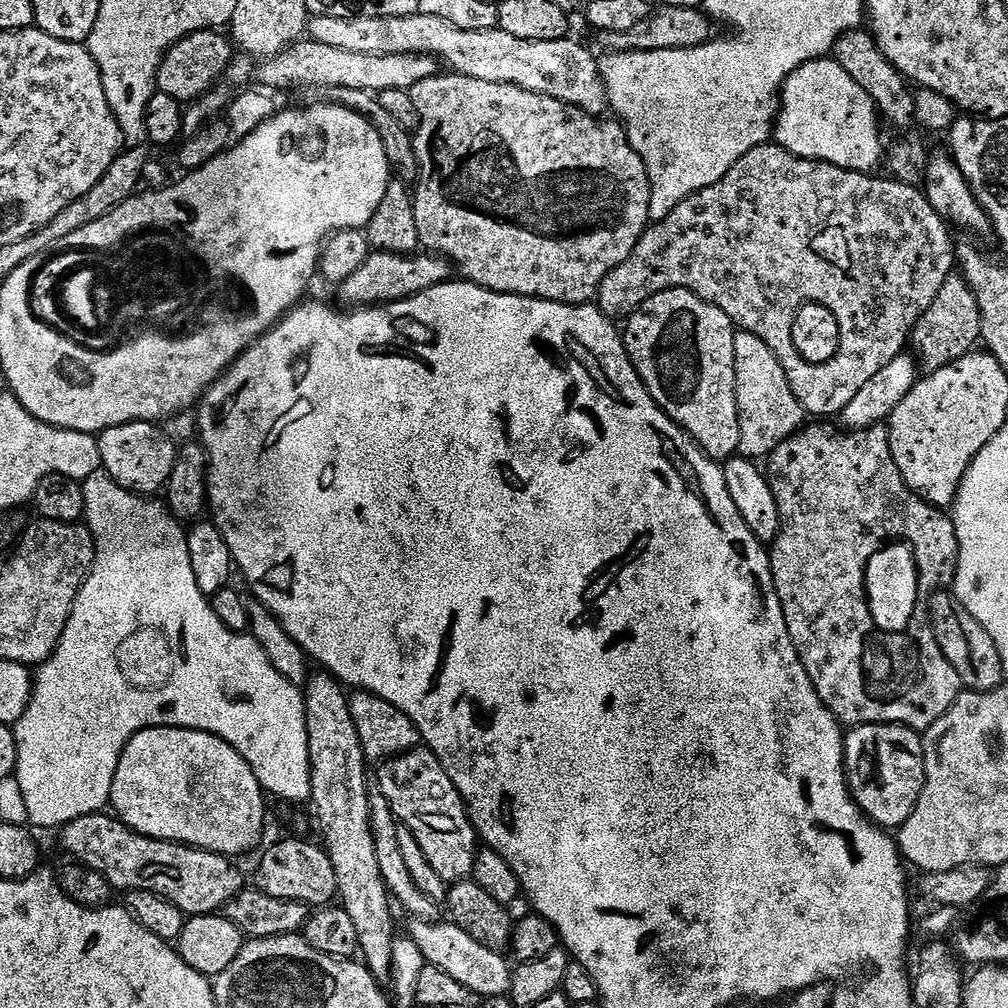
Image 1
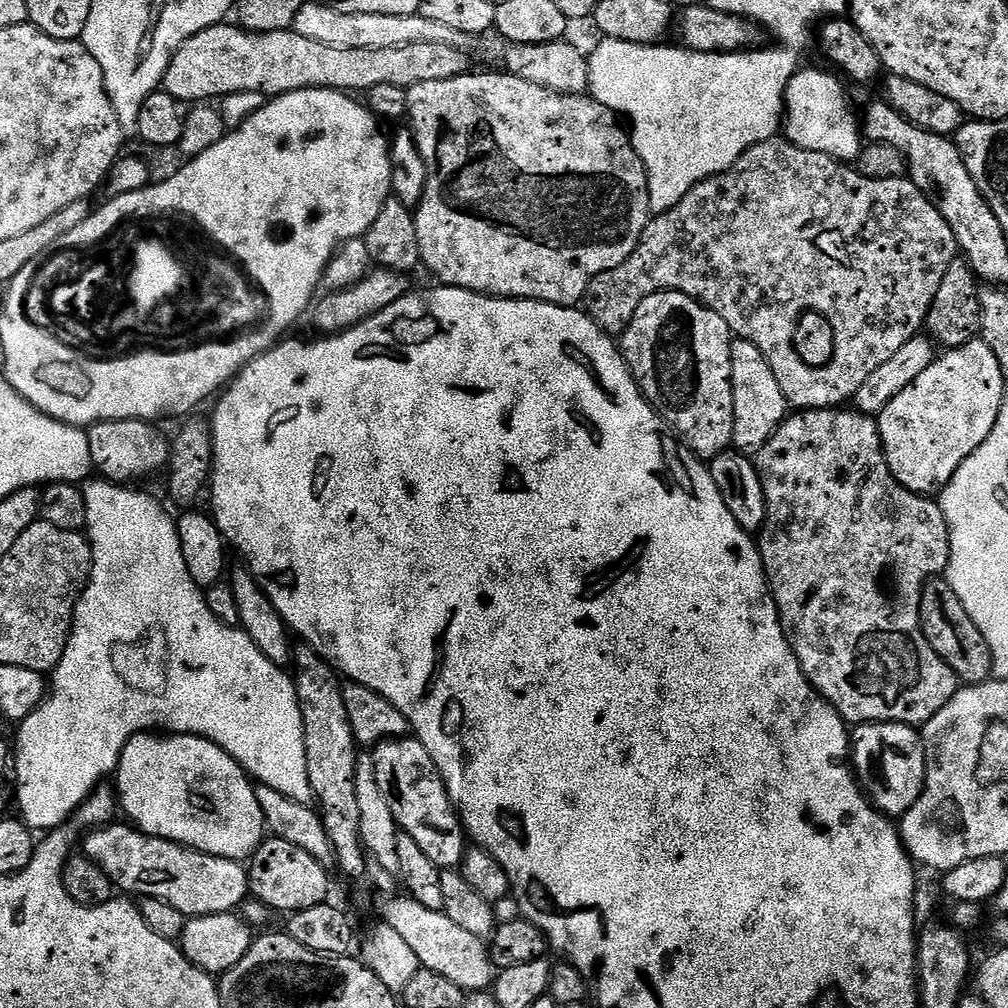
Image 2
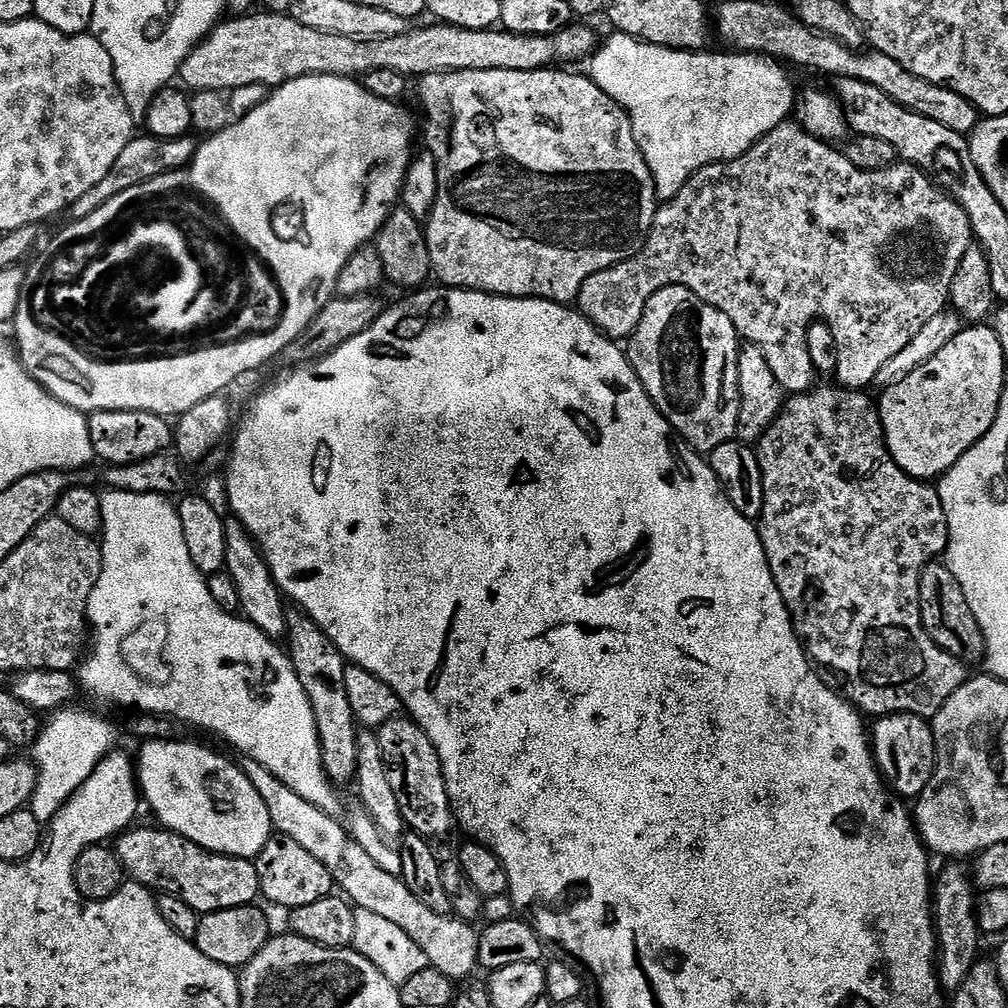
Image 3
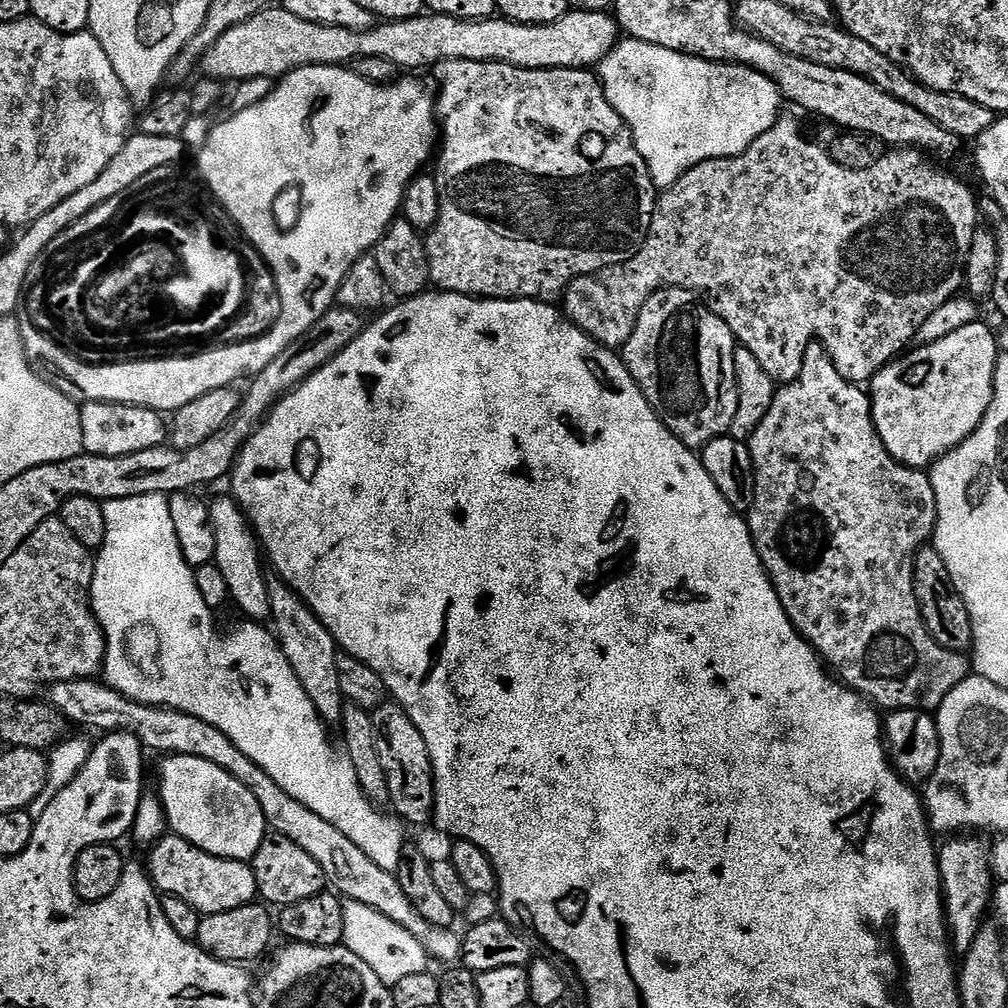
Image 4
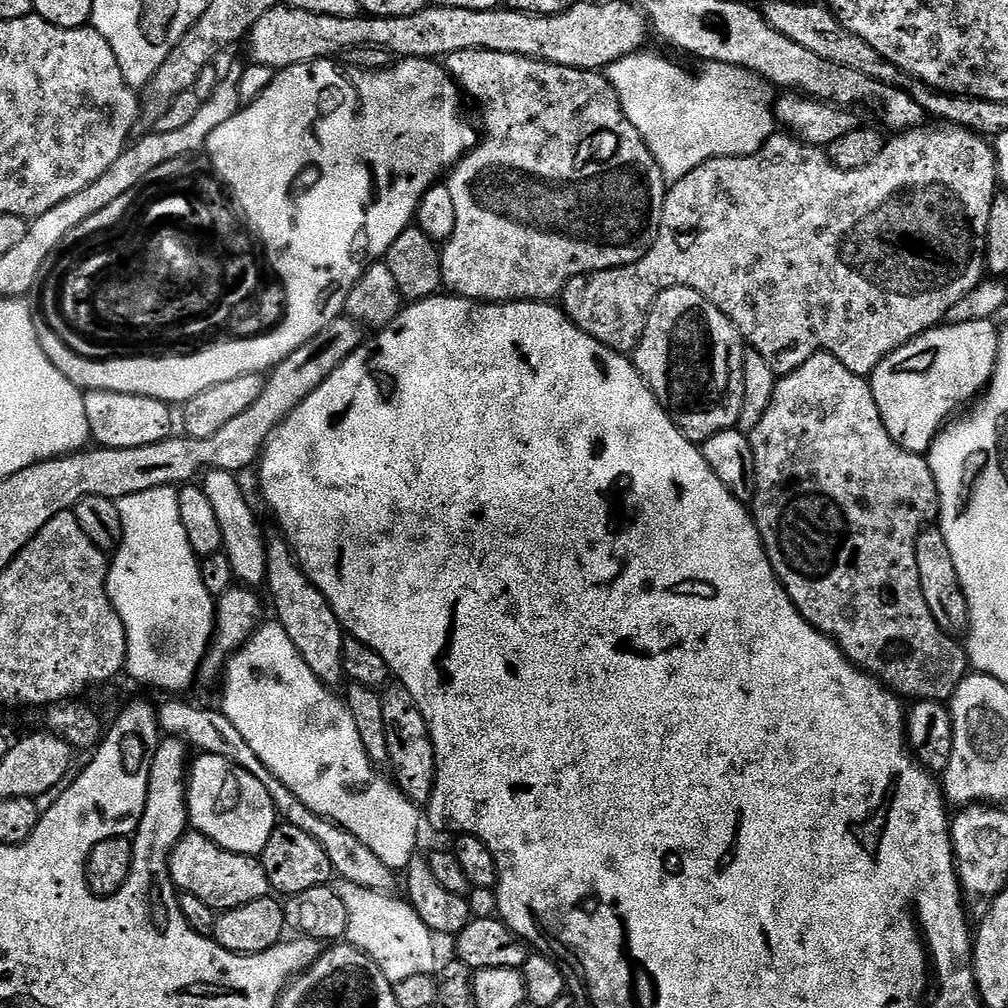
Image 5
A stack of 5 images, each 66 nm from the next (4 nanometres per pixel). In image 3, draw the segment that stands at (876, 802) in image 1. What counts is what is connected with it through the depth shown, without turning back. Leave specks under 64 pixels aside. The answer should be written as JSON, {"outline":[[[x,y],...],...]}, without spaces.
{"outline":[[[896,712],[892,716],[882,716],[875,721],[876,724],[870,728],[870,743],[872,754],[876,758],[876,767],[880,769],[881,776],[884,777],[884,783],[901,798],[918,798],[926,790],[930,778],[934,774],[936,765],[936,743],[932,733],[932,725],[925,717],[906,714],[905,712]]]}

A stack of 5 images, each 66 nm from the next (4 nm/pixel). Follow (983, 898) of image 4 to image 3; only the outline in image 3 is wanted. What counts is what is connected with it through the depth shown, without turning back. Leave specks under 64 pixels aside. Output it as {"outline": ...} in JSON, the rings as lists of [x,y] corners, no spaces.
{"outline":[[[951,861],[940,874],[937,875],[934,889],[934,923],[936,926],[936,942],[938,945],[938,975],[940,987],[945,993],[955,993],[957,988],[966,982],[966,974],[976,965],[980,952],[980,931],[979,922],[976,917],[977,893],[974,891],[974,884],[970,870],[962,865],[961,861]]]}

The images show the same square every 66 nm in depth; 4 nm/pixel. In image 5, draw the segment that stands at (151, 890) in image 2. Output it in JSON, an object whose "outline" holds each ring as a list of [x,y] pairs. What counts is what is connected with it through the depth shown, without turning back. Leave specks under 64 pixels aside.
{"outline":[[[195,830],[185,832],[184,837],[176,843],[168,869],[173,884],[180,892],[189,892],[194,894],[194,898],[202,898],[202,902],[216,909],[217,913],[246,906],[246,902],[254,902],[258,898],[269,895],[270,892],[266,870],[257,857],[243,856],[219,848],[210,838]]]}

